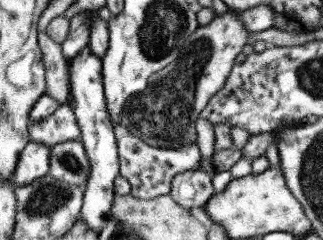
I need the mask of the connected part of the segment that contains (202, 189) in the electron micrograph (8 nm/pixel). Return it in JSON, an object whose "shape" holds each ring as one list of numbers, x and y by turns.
{"shape":[[202,167,180,172,173,177,169,194,178,205,186,209,205,205,215,194,213,175,214,173,208,173]]}

